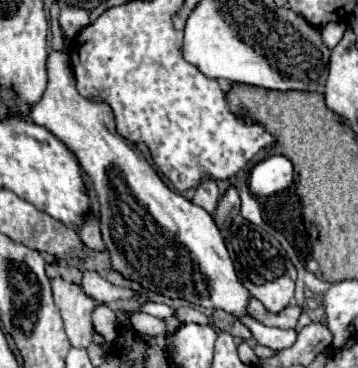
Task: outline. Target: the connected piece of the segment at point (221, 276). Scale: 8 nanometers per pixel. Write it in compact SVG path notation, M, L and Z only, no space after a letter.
M52 50L48 54L48 86L44 96L30 106L28 118L48 128L76 152L82 170L96 190L102 238L114 270L124 278L140 282L140 286L150 292L184 298L204 308L226 310L248 326L258 344L276 352L296 342L296 330L270 328L248 314L250 292L238 280L224 238L212 216L172 192L152 164L146 162L144 154L116 132L116 116L108 102L96 104L78 94L68 52Z

